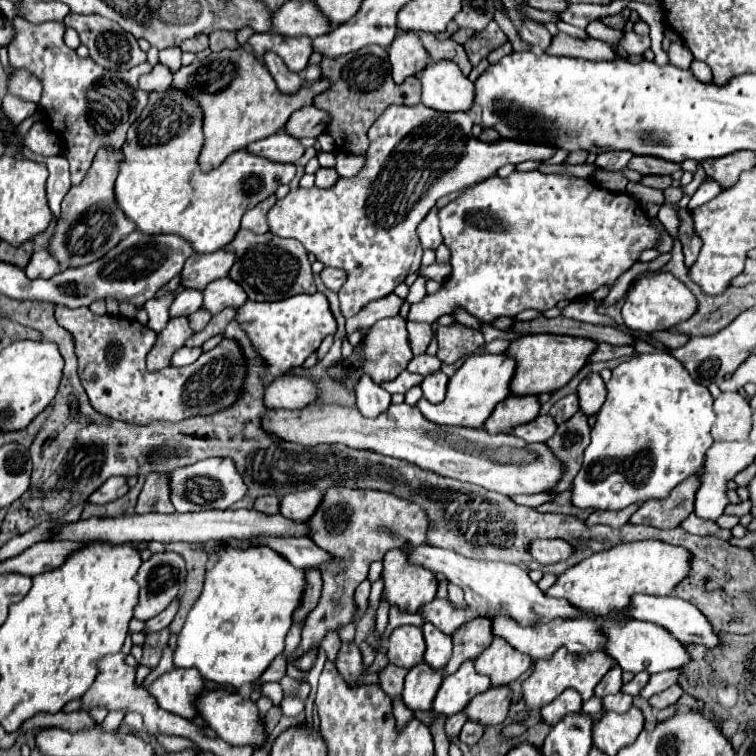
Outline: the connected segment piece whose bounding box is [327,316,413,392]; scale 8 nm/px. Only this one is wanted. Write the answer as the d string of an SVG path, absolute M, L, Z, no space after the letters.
M393 316L393 318L383 318L383 320L375 322L367 330L363 340L355 346L355 350L353 350L353 354L349 358L349 364L347 366L343 362L341 364L333 364L333 366L327 368L327 374L333 380L343 382L347 386L347 390L355 392L355 386L357 386L361 374L369 374L375 384L391 382L407 368L411 358L413 358L413 350L411 350L411 344L409 344L409 332L405 328L405 318Z

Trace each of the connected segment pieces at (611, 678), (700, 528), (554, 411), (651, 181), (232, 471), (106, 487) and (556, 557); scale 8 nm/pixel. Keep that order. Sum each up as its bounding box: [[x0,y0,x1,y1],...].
[[595,664,621,696],[681,514,733,540],[549,394,579,424],[641,176,671,190],[171,458,247,512],[89,476,129,504],[527,538,575,564]]

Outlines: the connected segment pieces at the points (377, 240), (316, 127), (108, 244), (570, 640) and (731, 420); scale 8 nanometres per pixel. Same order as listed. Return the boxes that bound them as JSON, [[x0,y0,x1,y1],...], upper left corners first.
[[267,104,557,318],[283,104,329,138],[47,152,135,266],[491,612,607,660],[713,392,751,440]]

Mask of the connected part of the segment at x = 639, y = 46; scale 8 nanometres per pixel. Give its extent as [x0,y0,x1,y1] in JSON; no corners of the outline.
[613,32,651,56]

